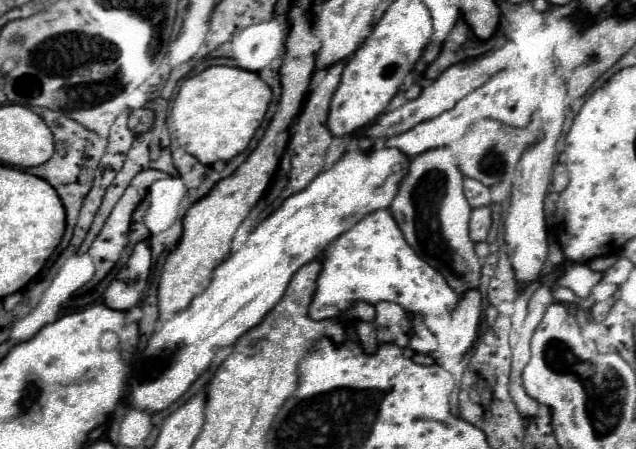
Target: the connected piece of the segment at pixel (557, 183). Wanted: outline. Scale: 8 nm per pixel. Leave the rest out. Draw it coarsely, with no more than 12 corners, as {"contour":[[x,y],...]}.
{"contour":[[564,164],[554,166],[552,190],[562,192],[568,184]]}

